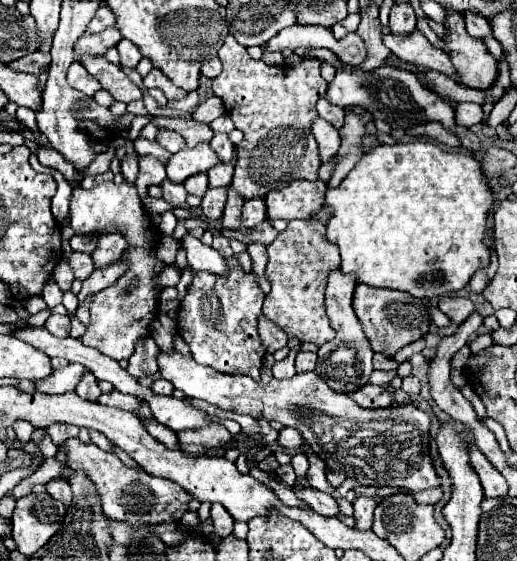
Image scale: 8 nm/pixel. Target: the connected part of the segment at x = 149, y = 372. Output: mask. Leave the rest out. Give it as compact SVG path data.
M145 336L137 342L135 352L129 358L127 372L133 378L143 378L143 376L153 376L157 372L157 344L151 336Z

